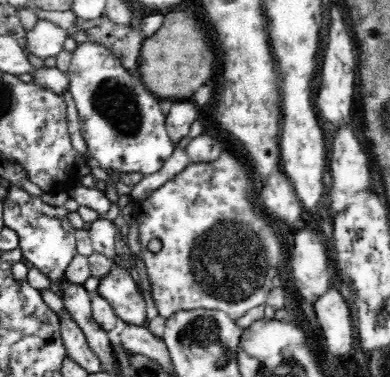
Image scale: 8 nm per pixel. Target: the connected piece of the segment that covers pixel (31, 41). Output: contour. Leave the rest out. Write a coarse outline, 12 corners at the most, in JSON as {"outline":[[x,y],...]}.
{"outline":[[38,20],[27,33],[26,49],[36,57],[63,50],[66,32]]}

